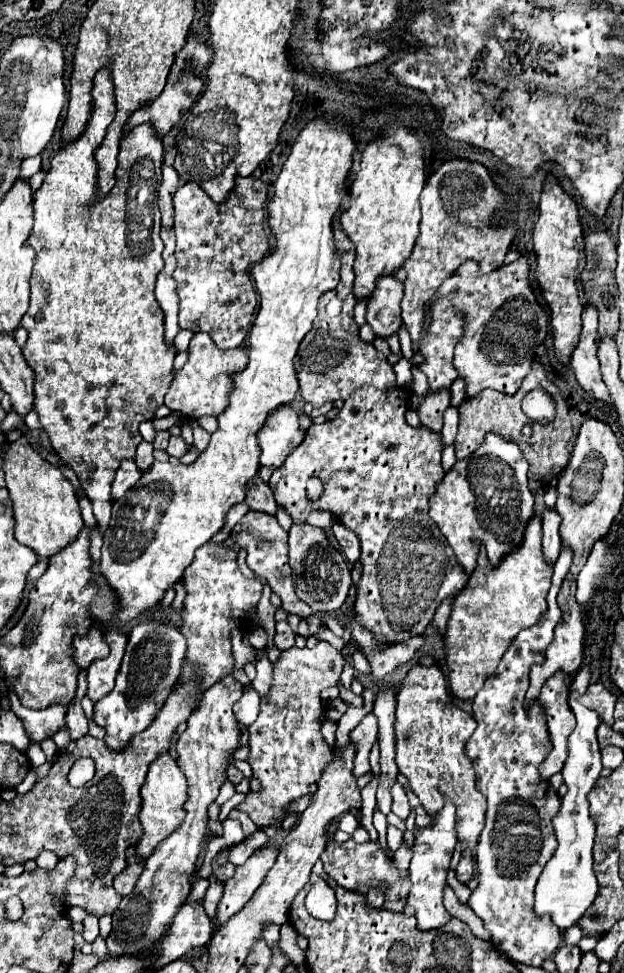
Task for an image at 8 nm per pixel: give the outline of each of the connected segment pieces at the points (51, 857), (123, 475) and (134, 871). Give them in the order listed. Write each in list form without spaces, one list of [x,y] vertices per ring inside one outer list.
[[[43,851],[36,858],[37,866],[41,867],[45,871],[51,871],[56,866],[58,861],[59,859],[57,858],[57,856],[50,851]]]
[[[123,459],[121,467],[117,469],[115,481],[113,481],[111,497],[113,497],[113,499],[119,499],[127,489],[131,489],[131,487],[137,483],[139,477],[141,477],[141,469],[137,467],[137,463],[131,461],[131,459]]]
[[[135,863],[135,865],[125,867],[125,869],[115,877],[115,891],[121,897],[129,895],[129,893],[133,891],[133,887],[135,887],[141,871],[143,871],[143,865],[141,865],[141,863]]]

